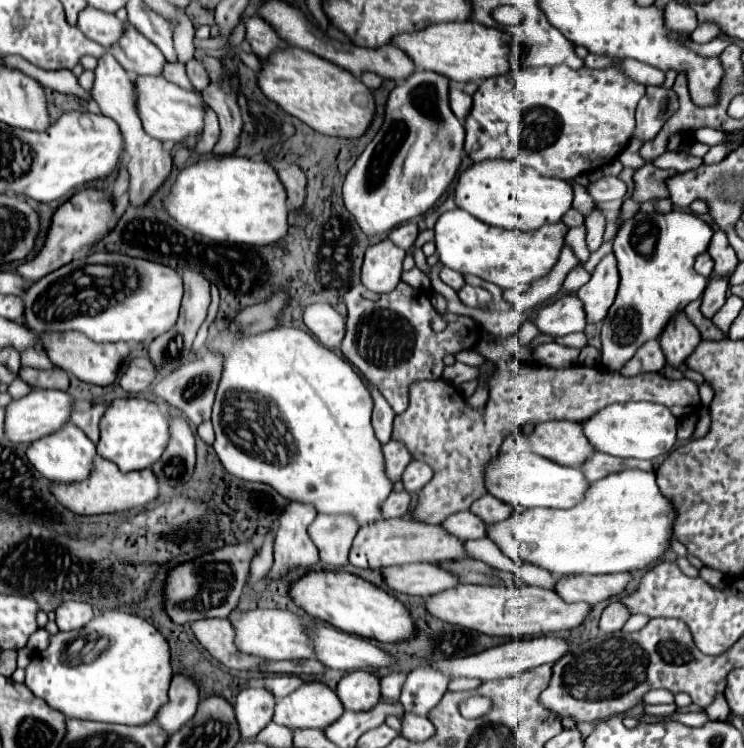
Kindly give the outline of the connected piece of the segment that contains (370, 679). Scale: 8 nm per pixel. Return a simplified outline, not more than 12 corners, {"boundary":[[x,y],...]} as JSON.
{"boundary":[[349,672],[337,684],[345,710],[367,712],[379,704],[379,678]]}

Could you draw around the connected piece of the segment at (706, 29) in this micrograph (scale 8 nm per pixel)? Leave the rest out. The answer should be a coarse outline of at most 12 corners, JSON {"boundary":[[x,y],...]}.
{"boundary":[[713,24],[695,28],[691,40],[711,42],[717,36]]}

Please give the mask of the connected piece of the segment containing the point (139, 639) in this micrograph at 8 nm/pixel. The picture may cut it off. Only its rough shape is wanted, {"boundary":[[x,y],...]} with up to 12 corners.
{"boundary":[[105,612],[51,636],[25,686],[67,718],[137,726],[169,644]]}

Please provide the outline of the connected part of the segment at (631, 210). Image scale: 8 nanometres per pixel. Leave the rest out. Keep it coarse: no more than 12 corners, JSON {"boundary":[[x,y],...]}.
{"boundary":[[633,196],[624,200],[621,224],[632,218],[640,209]]}

